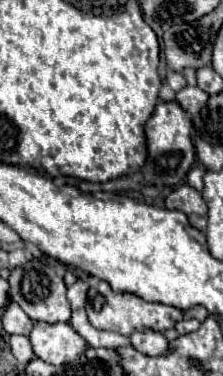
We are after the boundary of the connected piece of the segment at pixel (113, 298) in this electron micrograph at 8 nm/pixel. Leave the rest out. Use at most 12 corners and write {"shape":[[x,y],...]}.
{"shape":[[108,282],[88,290],[92,326],[130,336],[166,332],[184,312]]}

